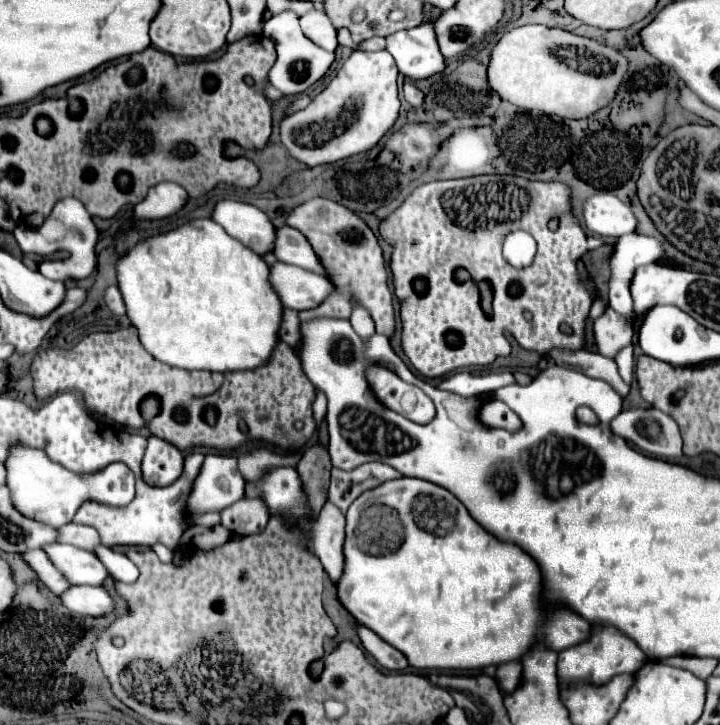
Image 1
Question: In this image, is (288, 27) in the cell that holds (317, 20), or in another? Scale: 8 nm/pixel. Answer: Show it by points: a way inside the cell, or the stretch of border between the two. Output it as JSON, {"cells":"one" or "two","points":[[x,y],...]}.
{"cells":"two","points":[[299,17],[299,23],[302,32],[320,48],[323,48],[328,52],[334,53]]}

